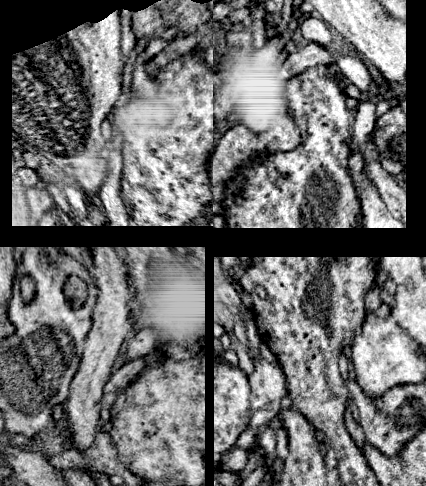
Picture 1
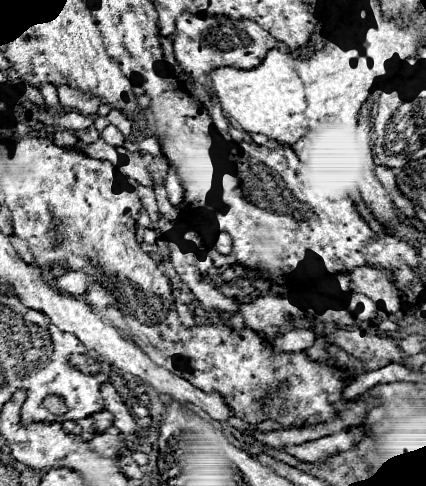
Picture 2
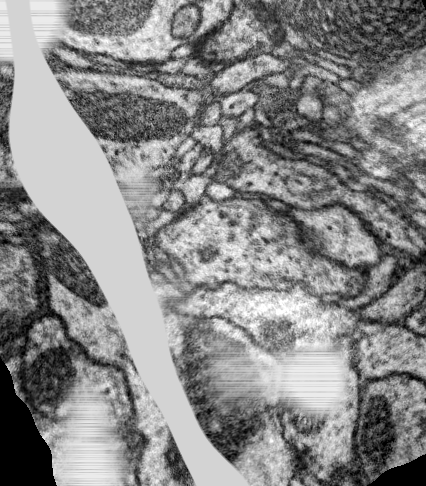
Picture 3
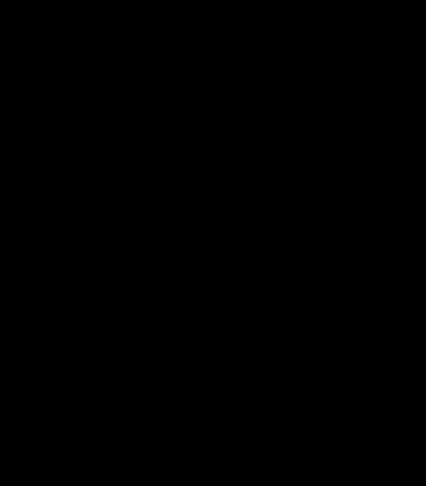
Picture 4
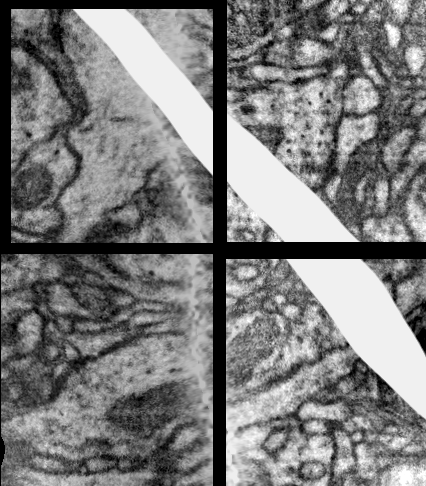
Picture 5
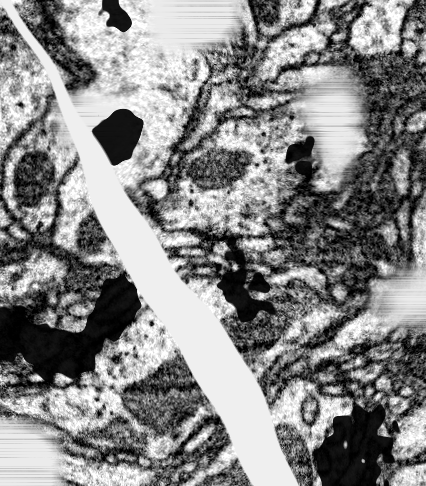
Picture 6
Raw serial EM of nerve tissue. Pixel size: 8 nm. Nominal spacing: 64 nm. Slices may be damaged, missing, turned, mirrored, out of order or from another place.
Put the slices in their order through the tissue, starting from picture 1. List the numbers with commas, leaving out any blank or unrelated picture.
1, 2, 5, 6, 3

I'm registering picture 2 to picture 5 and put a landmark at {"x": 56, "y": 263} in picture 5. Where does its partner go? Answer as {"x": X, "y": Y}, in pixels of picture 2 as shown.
{"x": 156, "y": 93}

